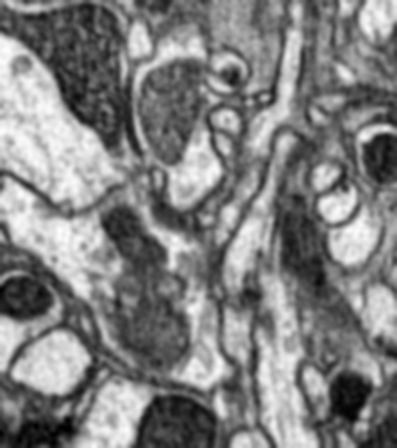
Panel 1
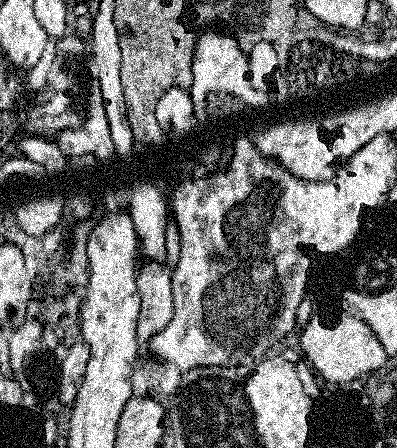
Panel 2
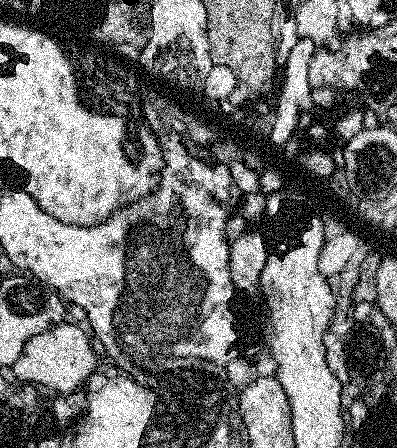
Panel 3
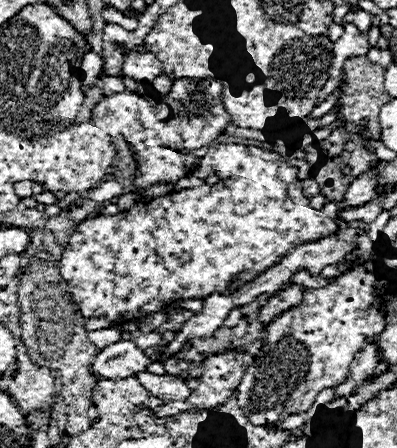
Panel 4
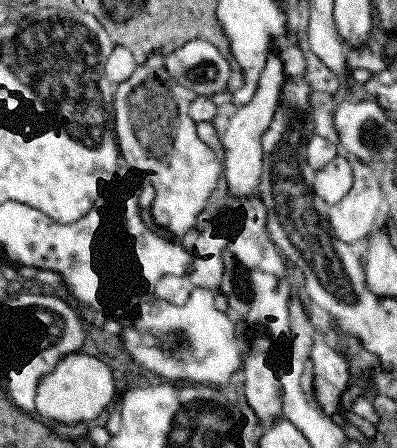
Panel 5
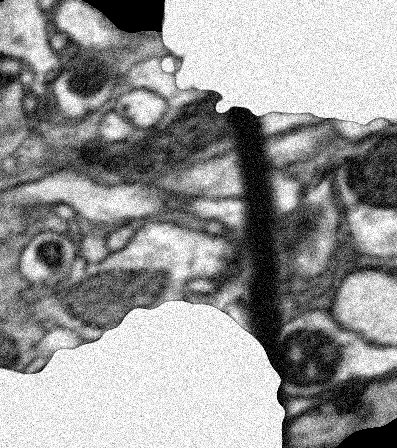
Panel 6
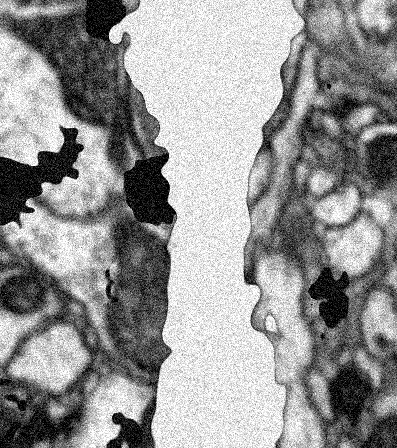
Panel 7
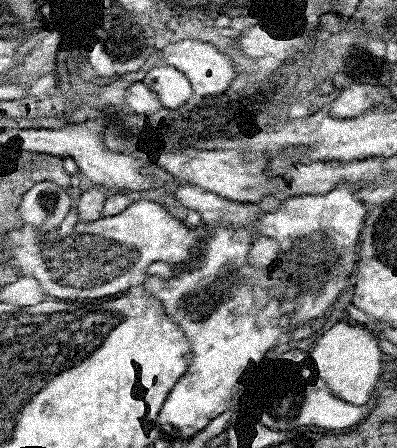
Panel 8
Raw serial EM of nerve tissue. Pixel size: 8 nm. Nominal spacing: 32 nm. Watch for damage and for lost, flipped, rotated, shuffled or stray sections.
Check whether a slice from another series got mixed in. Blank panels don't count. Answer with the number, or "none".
4

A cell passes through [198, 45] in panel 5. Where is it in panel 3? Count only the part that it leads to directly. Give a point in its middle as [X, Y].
[221, 83]

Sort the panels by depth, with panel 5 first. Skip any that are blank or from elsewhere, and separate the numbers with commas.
5, 6, 8, 1, 2, 7, 3

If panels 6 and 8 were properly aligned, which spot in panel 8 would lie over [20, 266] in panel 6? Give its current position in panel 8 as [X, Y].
[17, 208]

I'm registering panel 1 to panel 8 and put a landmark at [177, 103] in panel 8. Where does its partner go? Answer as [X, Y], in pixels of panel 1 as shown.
[320, 209]

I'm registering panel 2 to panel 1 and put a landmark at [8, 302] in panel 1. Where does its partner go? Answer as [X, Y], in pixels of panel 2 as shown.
[384, 281]

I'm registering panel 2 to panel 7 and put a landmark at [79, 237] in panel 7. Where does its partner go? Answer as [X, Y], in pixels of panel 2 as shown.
[311, 206]

